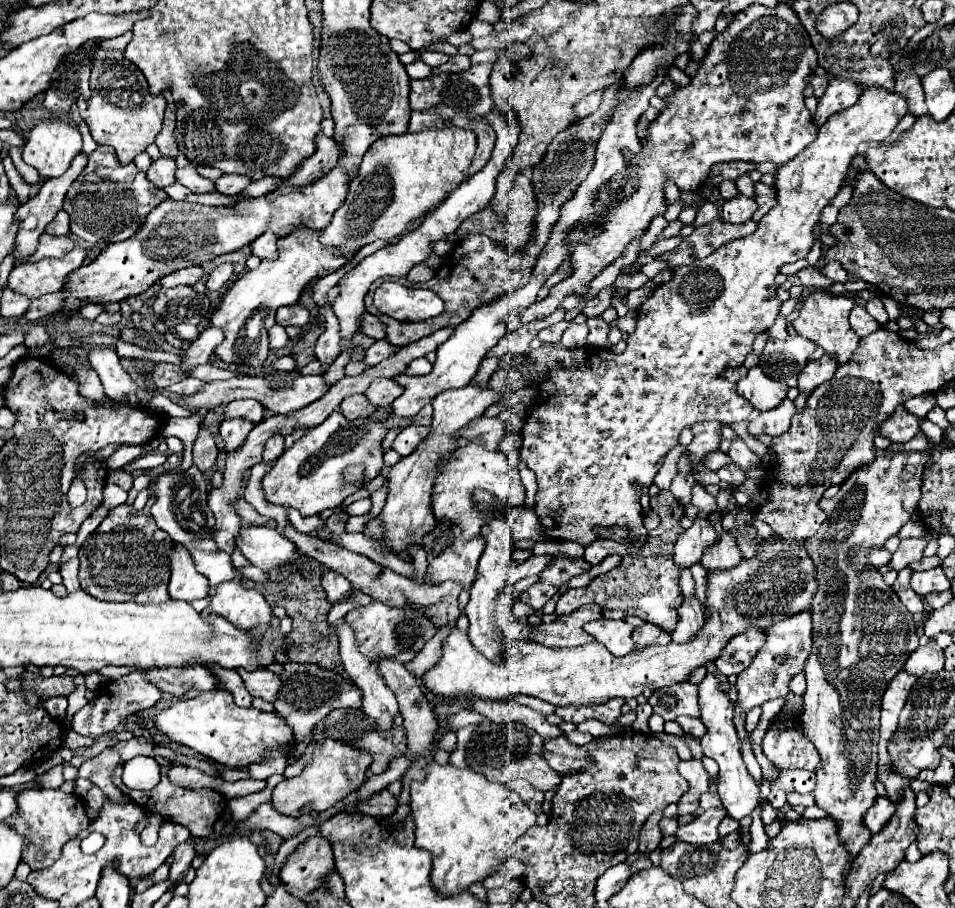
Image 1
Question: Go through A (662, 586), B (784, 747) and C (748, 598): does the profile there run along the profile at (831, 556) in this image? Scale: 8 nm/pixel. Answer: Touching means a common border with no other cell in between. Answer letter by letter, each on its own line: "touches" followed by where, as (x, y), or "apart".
A: apart
B: touches (807, 737)
C: touches (815, 572)

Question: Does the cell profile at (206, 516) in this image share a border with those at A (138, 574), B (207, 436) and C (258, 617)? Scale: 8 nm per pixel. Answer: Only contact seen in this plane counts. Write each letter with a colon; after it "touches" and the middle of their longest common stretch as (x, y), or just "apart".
A: touches (158, 526)
B: touches (201, 471)
C: touches (214, 591)

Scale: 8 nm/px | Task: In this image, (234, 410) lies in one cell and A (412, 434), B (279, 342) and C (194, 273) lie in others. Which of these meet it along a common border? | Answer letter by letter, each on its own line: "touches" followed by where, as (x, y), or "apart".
A: apart
B: apart
C: apart

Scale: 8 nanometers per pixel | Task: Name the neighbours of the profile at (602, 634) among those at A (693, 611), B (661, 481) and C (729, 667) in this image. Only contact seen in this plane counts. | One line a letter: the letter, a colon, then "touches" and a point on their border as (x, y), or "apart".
A: apart
B: apart
C: apart

